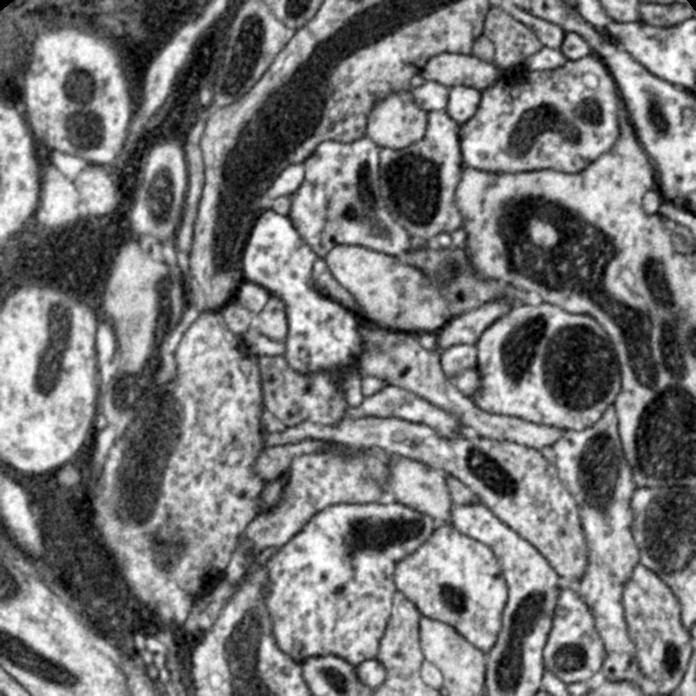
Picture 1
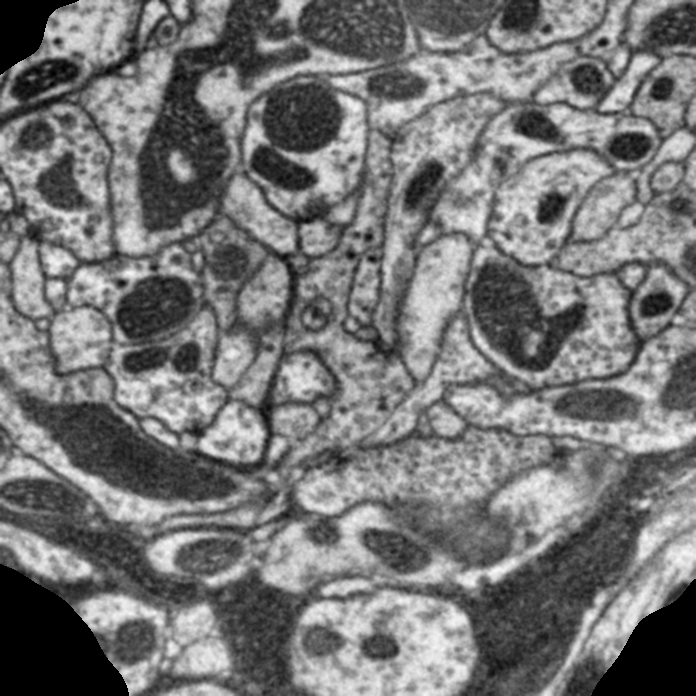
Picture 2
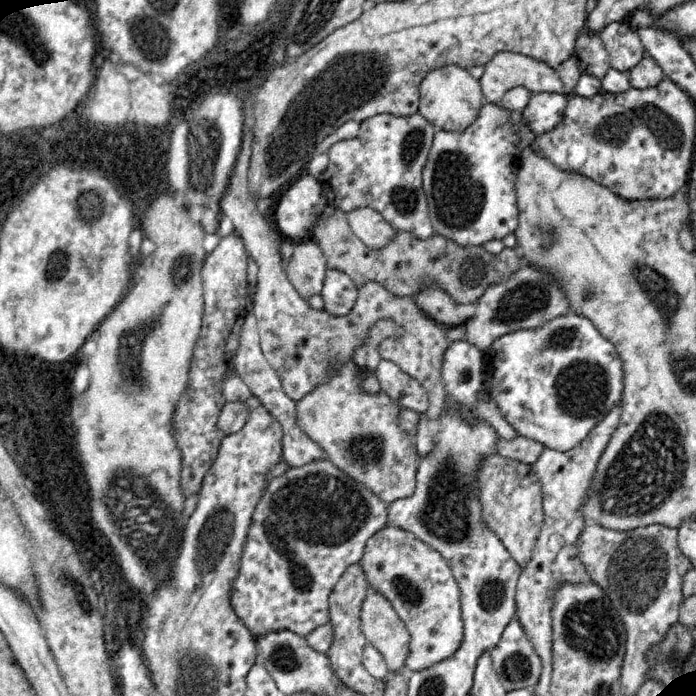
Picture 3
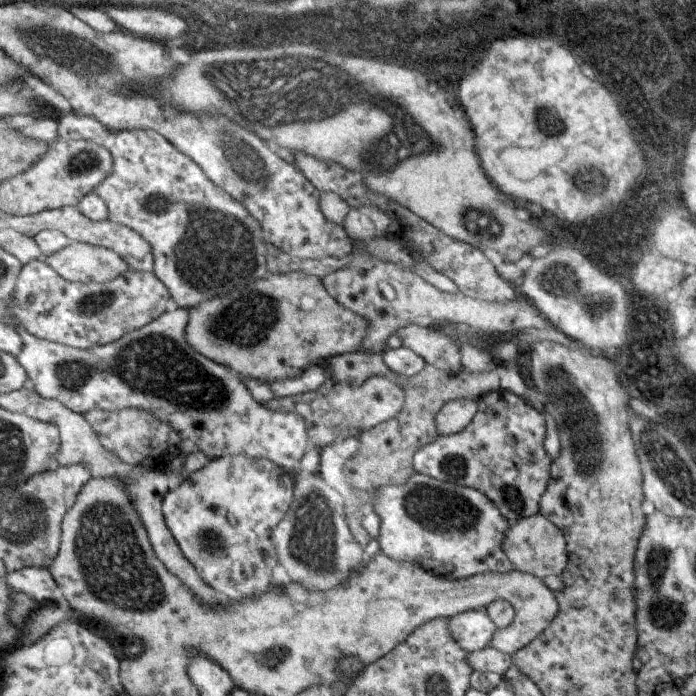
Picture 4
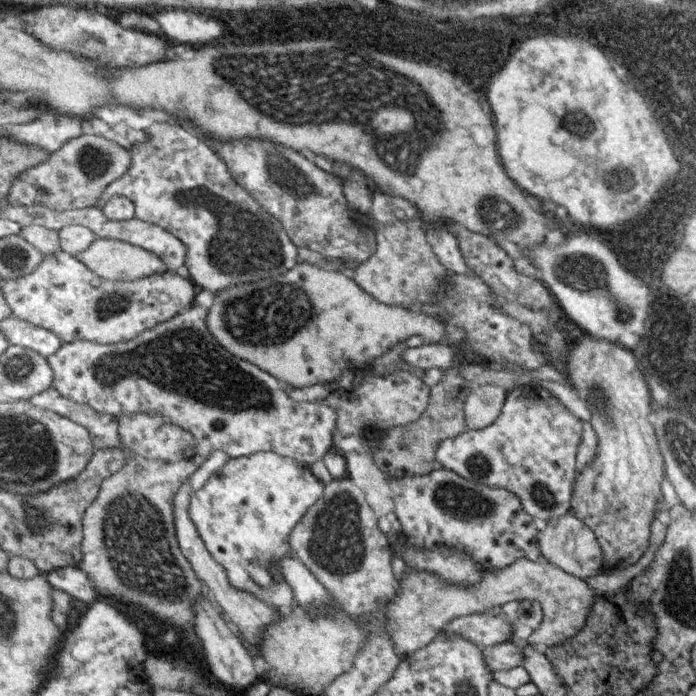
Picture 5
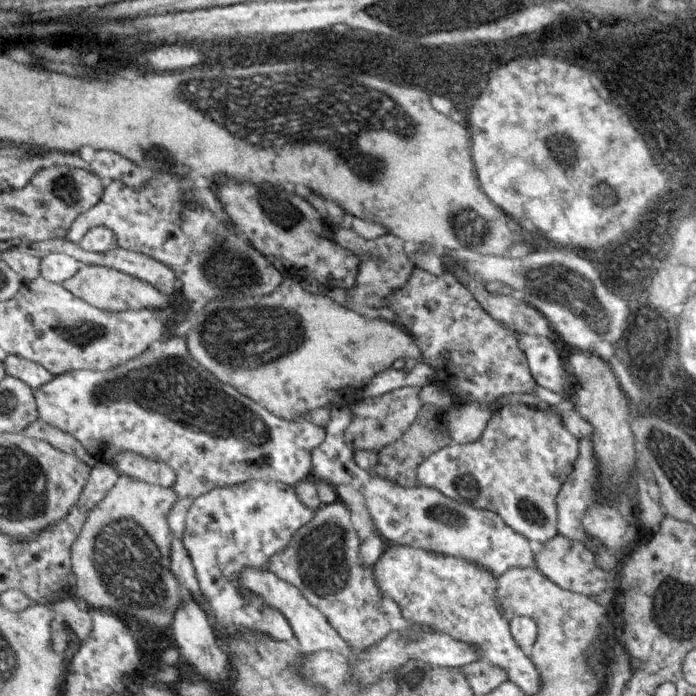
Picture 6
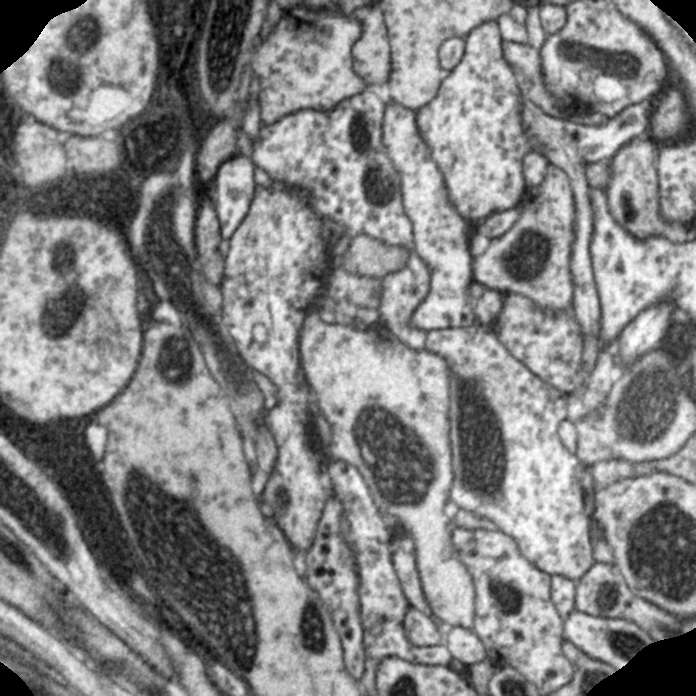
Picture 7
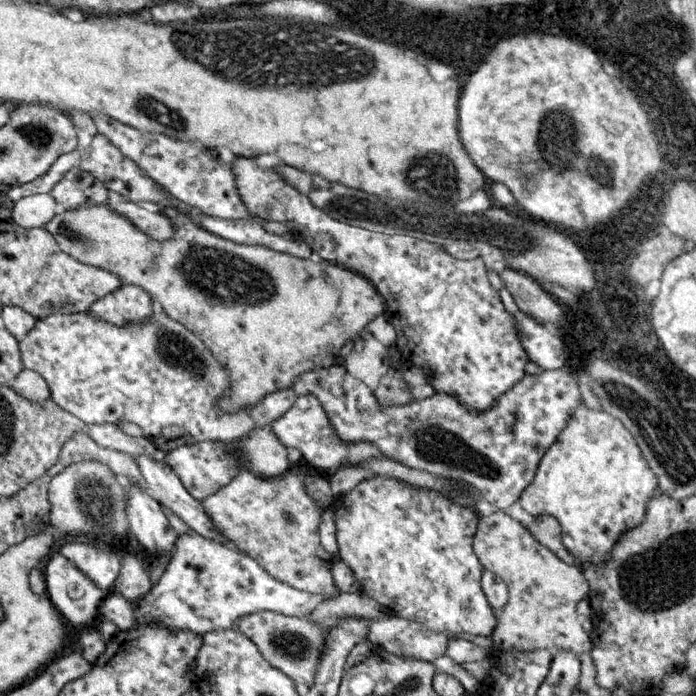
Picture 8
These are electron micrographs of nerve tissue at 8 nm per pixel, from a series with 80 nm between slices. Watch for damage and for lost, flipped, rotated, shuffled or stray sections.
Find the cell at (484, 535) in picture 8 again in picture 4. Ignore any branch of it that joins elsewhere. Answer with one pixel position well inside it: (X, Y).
(275, 644)

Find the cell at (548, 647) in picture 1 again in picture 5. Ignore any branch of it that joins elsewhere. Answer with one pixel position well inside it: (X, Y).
(22, 374)

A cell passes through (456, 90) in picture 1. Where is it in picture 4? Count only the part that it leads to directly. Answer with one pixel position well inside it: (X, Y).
(473, 631)

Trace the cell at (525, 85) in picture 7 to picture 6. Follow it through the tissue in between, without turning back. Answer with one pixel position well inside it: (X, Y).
(482, 677)

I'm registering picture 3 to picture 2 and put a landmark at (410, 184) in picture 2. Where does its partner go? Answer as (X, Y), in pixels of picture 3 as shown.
(478, 465)

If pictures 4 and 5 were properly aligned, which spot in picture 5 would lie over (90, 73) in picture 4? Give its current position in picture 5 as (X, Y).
(116, 69)

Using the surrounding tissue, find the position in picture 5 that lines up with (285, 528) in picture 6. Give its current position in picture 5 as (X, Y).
(294, 506)

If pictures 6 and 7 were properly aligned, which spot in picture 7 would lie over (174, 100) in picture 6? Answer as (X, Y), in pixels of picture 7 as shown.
(261, 659)

